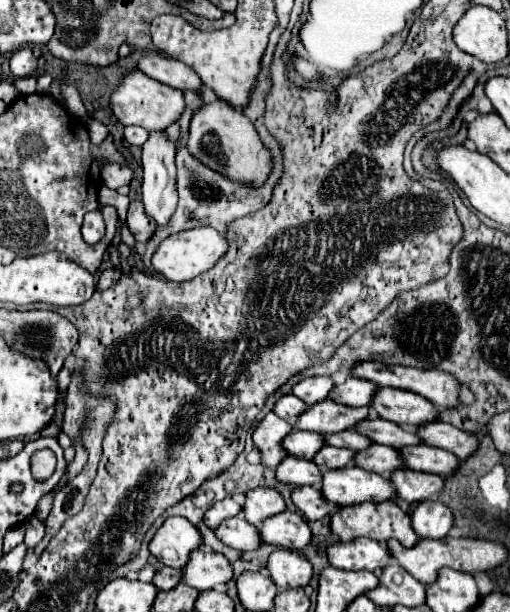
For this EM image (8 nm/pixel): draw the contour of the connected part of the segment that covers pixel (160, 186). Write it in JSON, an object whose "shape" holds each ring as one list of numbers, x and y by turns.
{"shape":[[165,130,149,132,147,142,143,144,143,204,145,212,155,218,159,226,165,226,173,208,177,206,177,192,175,192,175,142,167,138]]}

